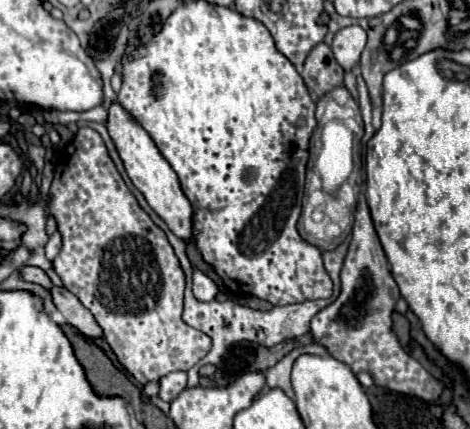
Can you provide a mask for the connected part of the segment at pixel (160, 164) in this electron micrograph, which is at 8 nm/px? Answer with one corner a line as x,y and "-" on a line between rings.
113,103
109,107
109,121
107,121
107,129
115,141
115,147
123,159
125,171
129,175
129,179
133,181
133,185
145,195
147,203
155,209
155,213
167,223
167,227
185,243
193,243
193,205
189,203
189,199
185,197
185,193
181,191
177,173
171,169
171,165
163,159
163,155
159,153
159,149
155,147
153,139
147,135
147,131
137,125
131,115
119,105

